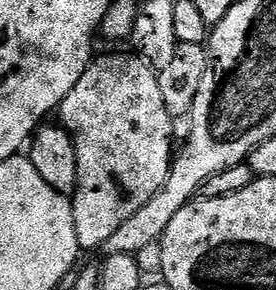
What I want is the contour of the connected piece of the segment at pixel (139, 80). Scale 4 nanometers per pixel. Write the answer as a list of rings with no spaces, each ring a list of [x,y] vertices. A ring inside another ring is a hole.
[[[110,53],[107,57],[95,56],[84,75],[80,77],[80,83],[76,83],[72,91],[68,91],[60,107],[60,124],[70,132],[70,138],[76,147],[78,186],[72,194],[72,204],[76,239],[79,250],[82,251],[101,250],[122,224],[128,223],[128,219],[132,219],[132,215],[136,215],[136,211],[140,211],[144,203],[151,201],[162,190],[176,153],[176,121],[168,115],[168,107],[164,105],[164,95],[160,93],[158,86],[158,73],[137,55],[127,53]]]

